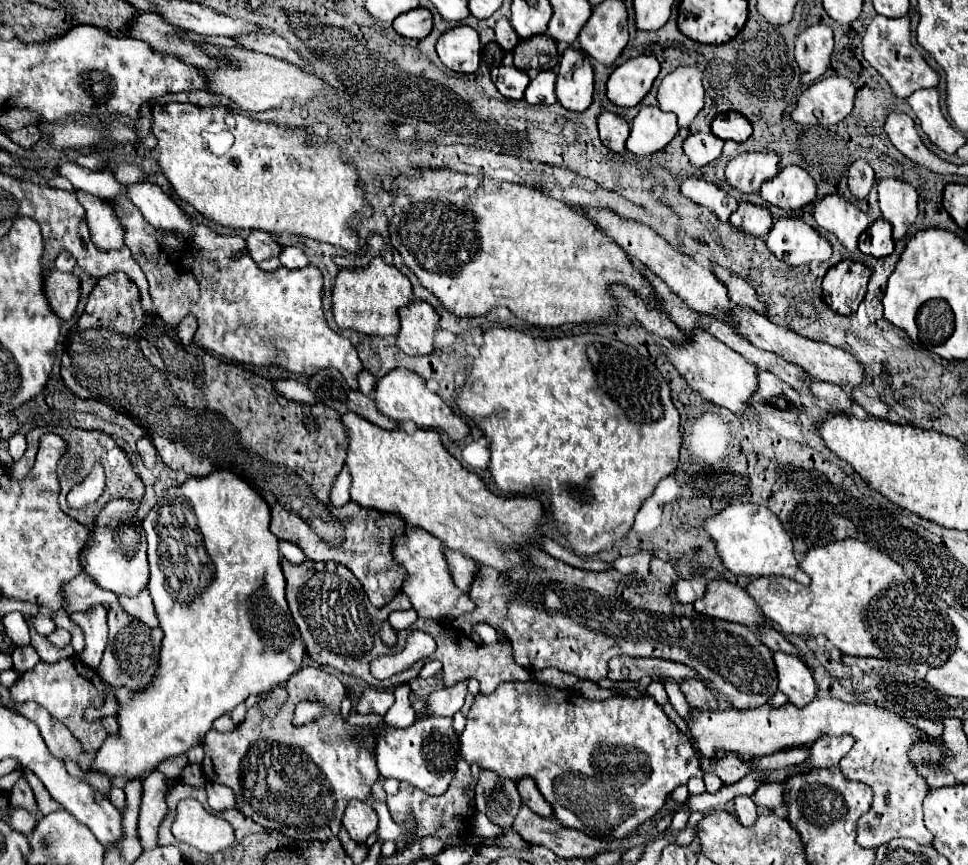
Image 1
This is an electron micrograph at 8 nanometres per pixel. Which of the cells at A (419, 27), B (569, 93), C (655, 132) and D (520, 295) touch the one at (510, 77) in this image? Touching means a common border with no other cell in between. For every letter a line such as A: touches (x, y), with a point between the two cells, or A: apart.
A: apart
B: apart
C: apart
D: apart

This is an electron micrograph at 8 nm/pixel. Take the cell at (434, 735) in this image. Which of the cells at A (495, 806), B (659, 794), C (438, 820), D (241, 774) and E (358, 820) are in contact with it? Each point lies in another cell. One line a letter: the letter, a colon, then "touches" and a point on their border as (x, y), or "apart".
A: apart
B: touches (460, 746)
C: touches (431, 794)
D: touches (374, 755)
E: apart

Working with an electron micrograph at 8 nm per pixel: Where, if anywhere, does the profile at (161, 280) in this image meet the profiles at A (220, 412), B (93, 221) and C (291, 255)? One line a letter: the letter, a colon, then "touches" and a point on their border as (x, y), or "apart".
A: touches (217, 355)
B: touches (118, 221)
C: touches (294, 268)

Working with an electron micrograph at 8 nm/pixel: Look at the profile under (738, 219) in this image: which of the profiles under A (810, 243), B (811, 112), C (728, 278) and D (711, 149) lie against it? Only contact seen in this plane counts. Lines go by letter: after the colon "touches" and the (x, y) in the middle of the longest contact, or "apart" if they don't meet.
A: touches (770, 227)
B: apart
C: apart
D: apart

